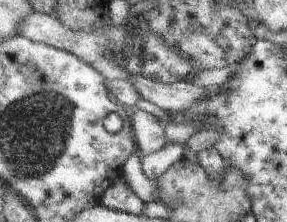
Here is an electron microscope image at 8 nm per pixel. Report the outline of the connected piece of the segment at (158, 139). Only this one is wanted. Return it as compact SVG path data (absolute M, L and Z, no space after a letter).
M145 110L131 111L137 149L141 155L159 152L167 143L165 122Z

